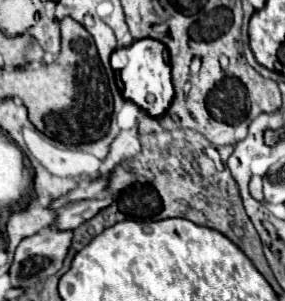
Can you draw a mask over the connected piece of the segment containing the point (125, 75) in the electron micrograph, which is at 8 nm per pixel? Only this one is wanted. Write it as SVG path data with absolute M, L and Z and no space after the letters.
M143 38L133 42L127 48L119 48L111 54L111 66L119 72L123 80L123 98L135 102L149 116L159 118L171 106L173 100L173 84L171 84L171 68L169 54L163 44L151 38Z

